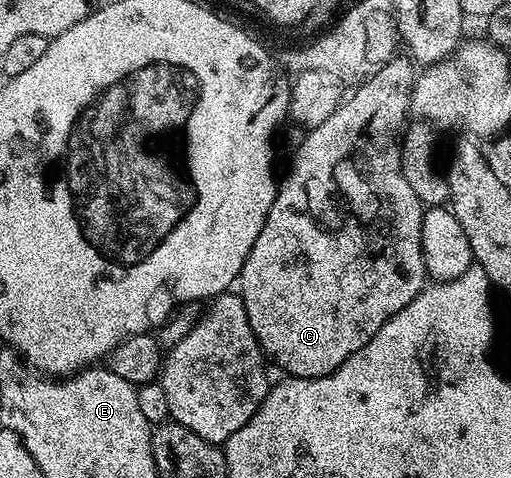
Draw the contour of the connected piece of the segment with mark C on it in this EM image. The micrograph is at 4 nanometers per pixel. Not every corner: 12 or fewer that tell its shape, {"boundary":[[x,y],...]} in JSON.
{"boundary":[[393,56],[293,150],[240,274],[336,371],[427,284]]}

